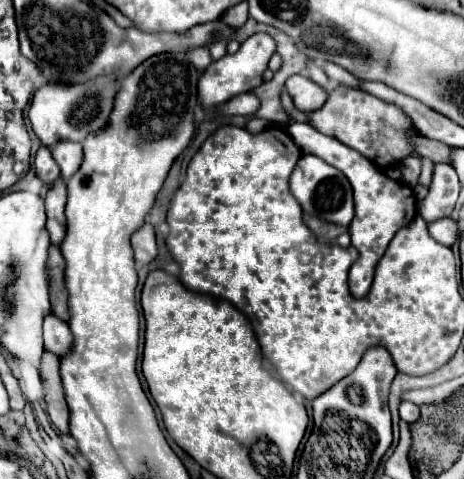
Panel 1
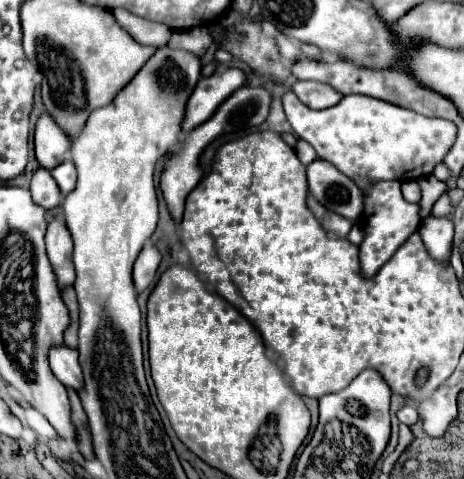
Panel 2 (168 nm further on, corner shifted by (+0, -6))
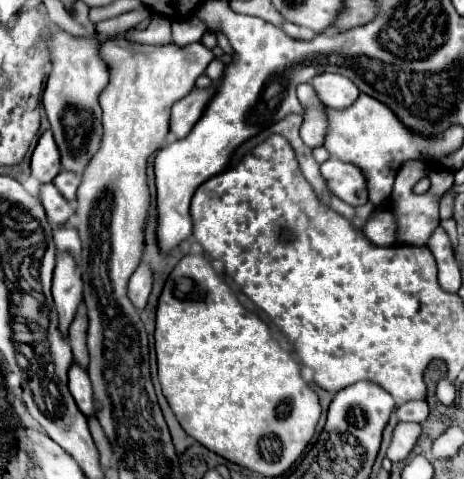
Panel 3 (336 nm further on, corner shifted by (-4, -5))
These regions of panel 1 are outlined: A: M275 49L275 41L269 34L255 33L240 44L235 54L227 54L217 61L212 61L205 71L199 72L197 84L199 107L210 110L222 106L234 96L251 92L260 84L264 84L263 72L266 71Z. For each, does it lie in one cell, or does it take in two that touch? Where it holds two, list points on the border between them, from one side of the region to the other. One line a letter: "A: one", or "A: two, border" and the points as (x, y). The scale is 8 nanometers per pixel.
A: one

